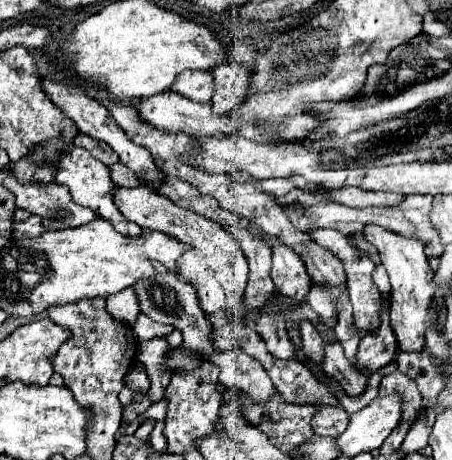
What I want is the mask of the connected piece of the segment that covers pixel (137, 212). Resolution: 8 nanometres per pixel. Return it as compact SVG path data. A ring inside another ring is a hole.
M115 187L115 203L125 219L137 223L145 231L161 231L191 247L191 251L187 251L185 257L177 261L177 269L179 275L191 281L193 289L197 291L199 307L203 313L229 311L233 313L233 319L241 317L247 285L247 259L231 233L201 215L193 215L193 211L185 211L161 193L151 191L149 187Z

